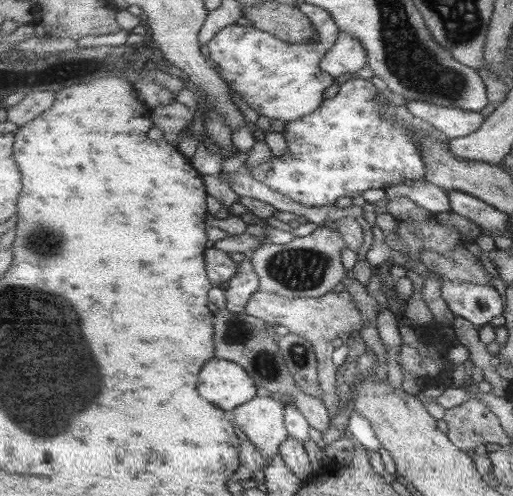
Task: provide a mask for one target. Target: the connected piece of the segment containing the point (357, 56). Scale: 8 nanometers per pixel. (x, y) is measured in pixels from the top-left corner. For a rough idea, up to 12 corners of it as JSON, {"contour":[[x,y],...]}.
{"contour":[[340,32],[320,69],[334,77],[368,66],[358,37]]}

